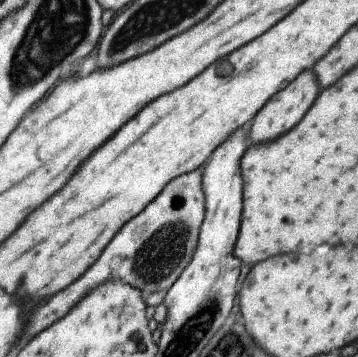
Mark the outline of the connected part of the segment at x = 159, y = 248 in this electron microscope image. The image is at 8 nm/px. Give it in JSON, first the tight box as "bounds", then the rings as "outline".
{"bounds":[21,168,204,338],"outline":[[[202,168],[173,178],[137,216],[133,216],[131,220],[127,220],[127,224],[119,228],[119,232],[111,238],[95,264],[91,264],[91,268],[87,268],[87,272],[79,276],[79,280],[75,280],[65,290],[57,292],[31,312],[27,326],[21,332],[21,338],[31,338],[51,326],[55,320],[59,320],[59,316],[67,314],[71,304],[75,304],[83,294],[87,294],[91,288],[95,288],[107,278],[130,284],[133,288],[138,288],[143,295],[167,291],[189,264],[196,249],[198,232],[204,217],[201,179]]]}

